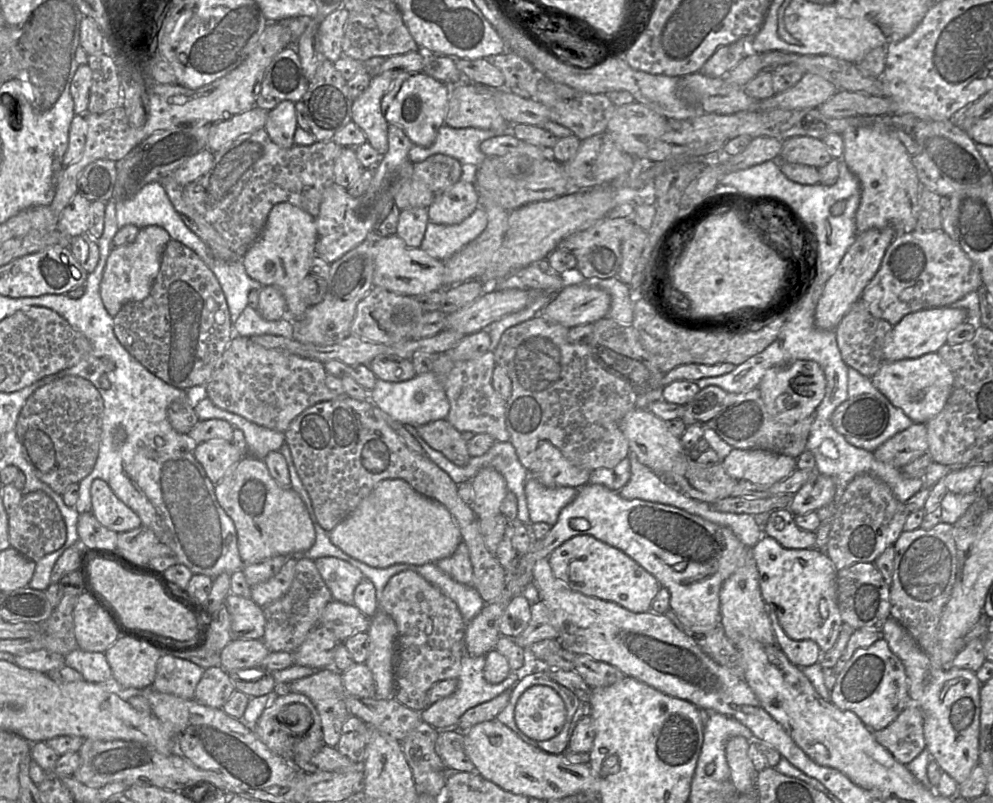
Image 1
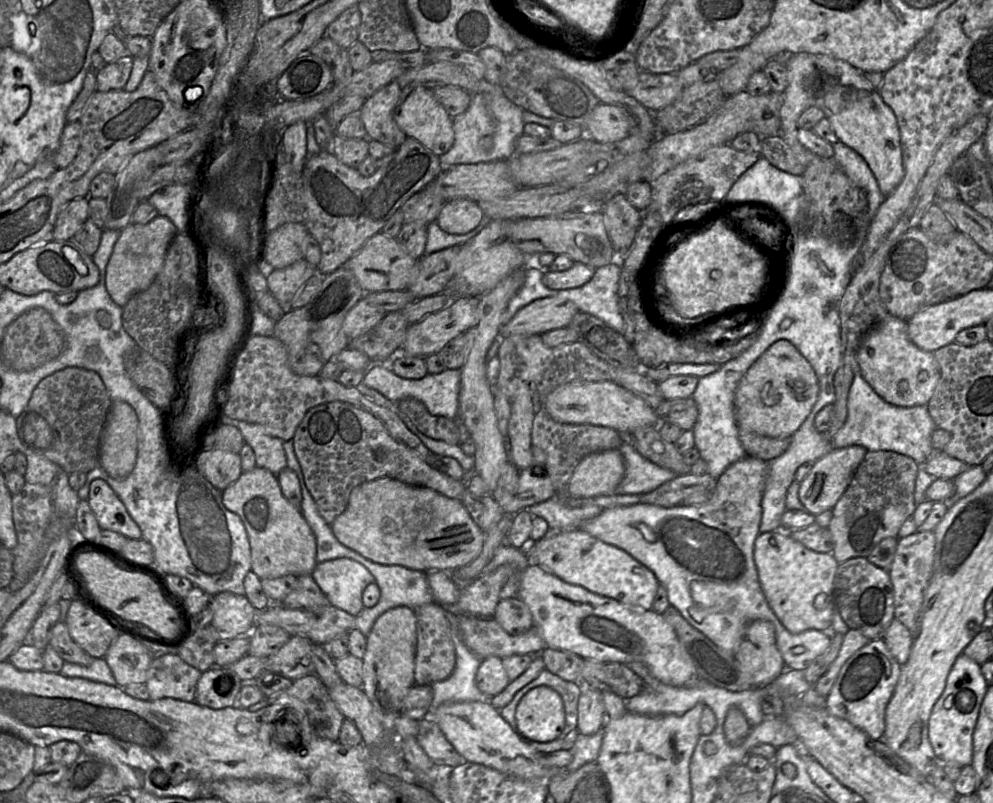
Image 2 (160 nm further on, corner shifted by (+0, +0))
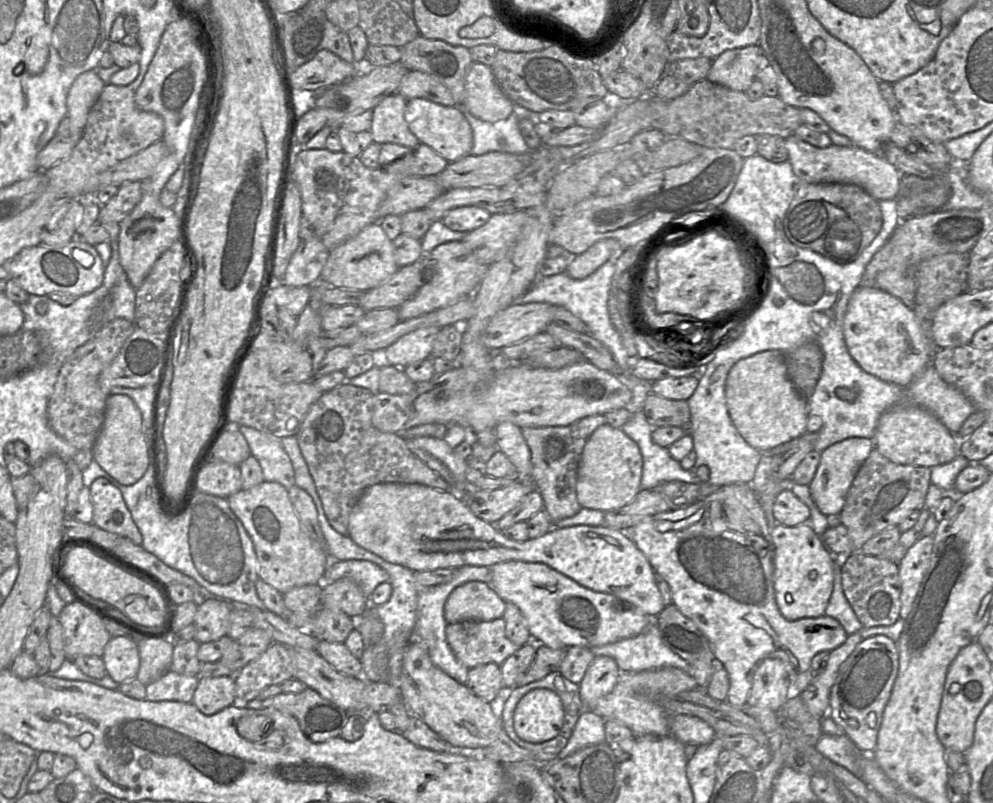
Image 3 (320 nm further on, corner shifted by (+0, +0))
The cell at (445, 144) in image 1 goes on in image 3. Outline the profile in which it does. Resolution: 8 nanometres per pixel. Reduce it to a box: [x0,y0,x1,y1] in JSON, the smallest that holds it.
[458,106,529,156]

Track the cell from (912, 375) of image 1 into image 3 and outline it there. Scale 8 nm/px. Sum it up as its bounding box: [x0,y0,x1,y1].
[843,286,930,386]

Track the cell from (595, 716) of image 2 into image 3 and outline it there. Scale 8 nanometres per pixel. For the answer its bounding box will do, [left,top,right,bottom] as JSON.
[579,656,622,709]

